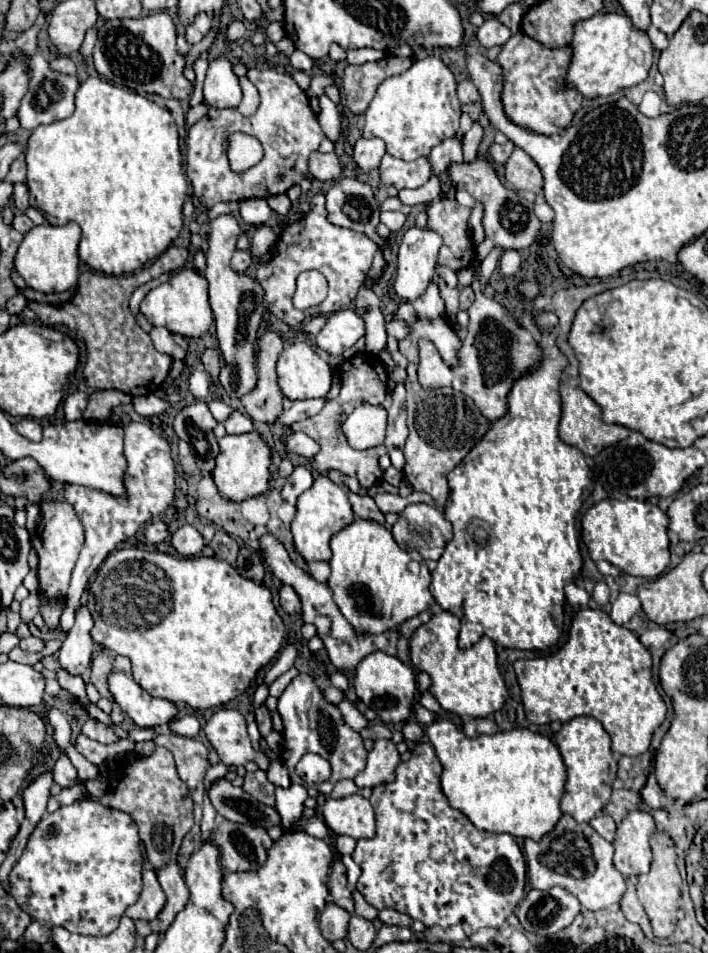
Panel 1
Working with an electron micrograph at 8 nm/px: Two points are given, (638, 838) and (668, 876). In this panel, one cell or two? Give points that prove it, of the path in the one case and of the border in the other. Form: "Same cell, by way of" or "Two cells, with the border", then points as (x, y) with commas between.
Two cells, with the border (651, 836), (649, 839), (649, 843), (652, 849), (652, 854)

